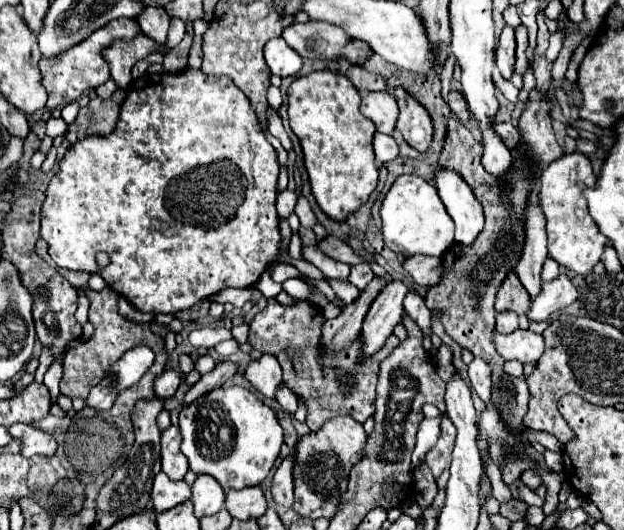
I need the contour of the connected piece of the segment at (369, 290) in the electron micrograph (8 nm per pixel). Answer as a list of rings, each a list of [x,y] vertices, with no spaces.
[[[376,275],[370,281],[370,285],[362,291],[362,297],[358,297],[358,301],[346,305],[336,319],[330,319],[324,323],[322,343],[328,349],[340,351],[340,349],[348,347],[358,337],[358,333],[362,329],[362,321],[368,313],[368,307],[376,299],[376,295],[382,291],[382,287],[386,287],[386,279]]]

